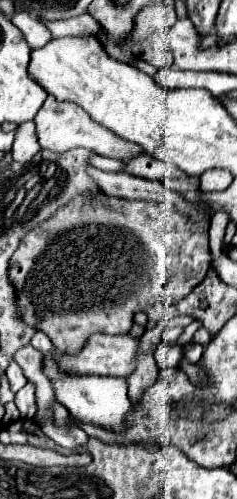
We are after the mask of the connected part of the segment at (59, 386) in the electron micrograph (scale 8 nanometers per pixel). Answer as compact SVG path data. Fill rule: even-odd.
M45 354L45 374L53 382L53 390L57 400L71 412L73 418L85 424L99 426L107 432L123 432L127 424L127 414L131 410L131 402L127 398L127 382L123 378L111 376L67 376L59 372L53 362L53 354Z

